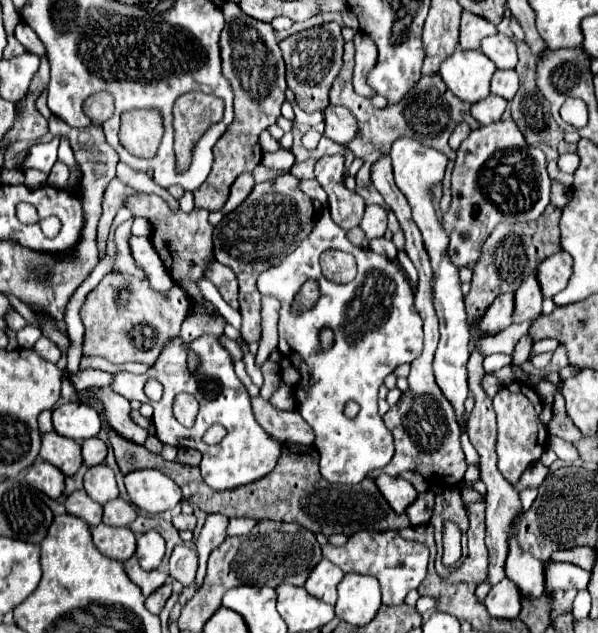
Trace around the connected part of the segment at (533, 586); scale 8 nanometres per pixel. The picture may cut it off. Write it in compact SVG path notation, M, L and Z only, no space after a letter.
M516 522L510 530L510 552L504 564L506 570L506 578L512 580L522 598L538 598L544 592L544 564L534 558L532 554L520 550L518 538L516 538Z

